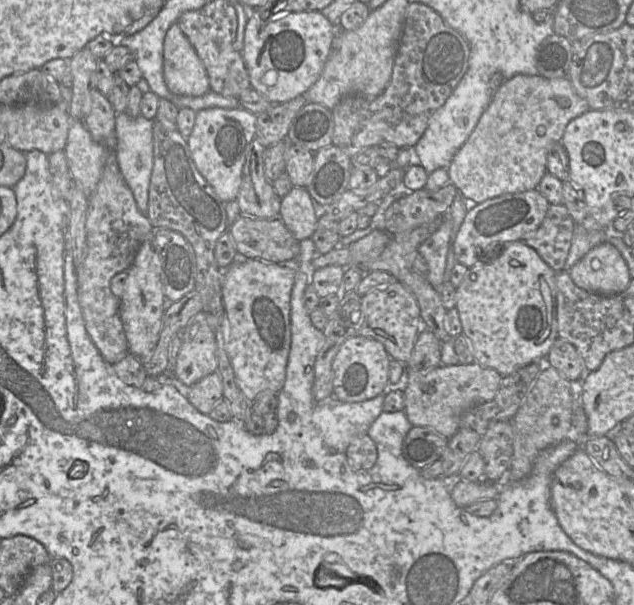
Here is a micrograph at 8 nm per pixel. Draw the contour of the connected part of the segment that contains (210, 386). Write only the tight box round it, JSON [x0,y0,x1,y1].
[174,372,223,414]

